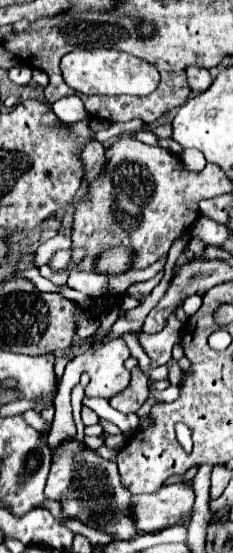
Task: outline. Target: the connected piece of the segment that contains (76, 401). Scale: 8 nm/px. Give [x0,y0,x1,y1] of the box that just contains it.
[71,384,85,441]

